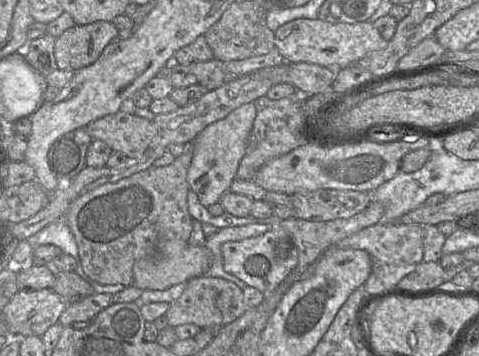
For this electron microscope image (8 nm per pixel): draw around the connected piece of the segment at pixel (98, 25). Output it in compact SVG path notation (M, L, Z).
M109 21L75 25L55 40L54 55L57 67L78 71L93 64L105 47L116 40L118 30Z

